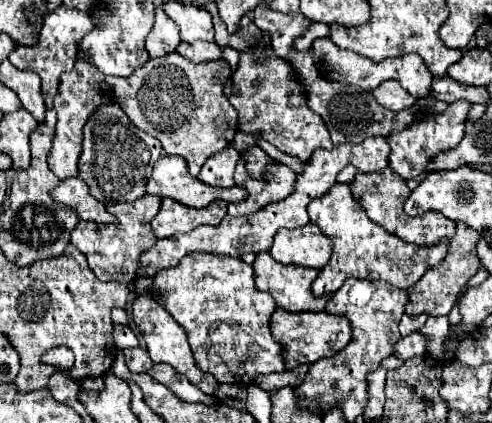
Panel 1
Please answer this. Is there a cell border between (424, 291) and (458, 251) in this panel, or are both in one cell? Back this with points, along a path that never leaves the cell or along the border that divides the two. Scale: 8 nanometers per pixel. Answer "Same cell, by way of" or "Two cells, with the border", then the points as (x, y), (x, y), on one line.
Same cell, by way of (449, 281)

